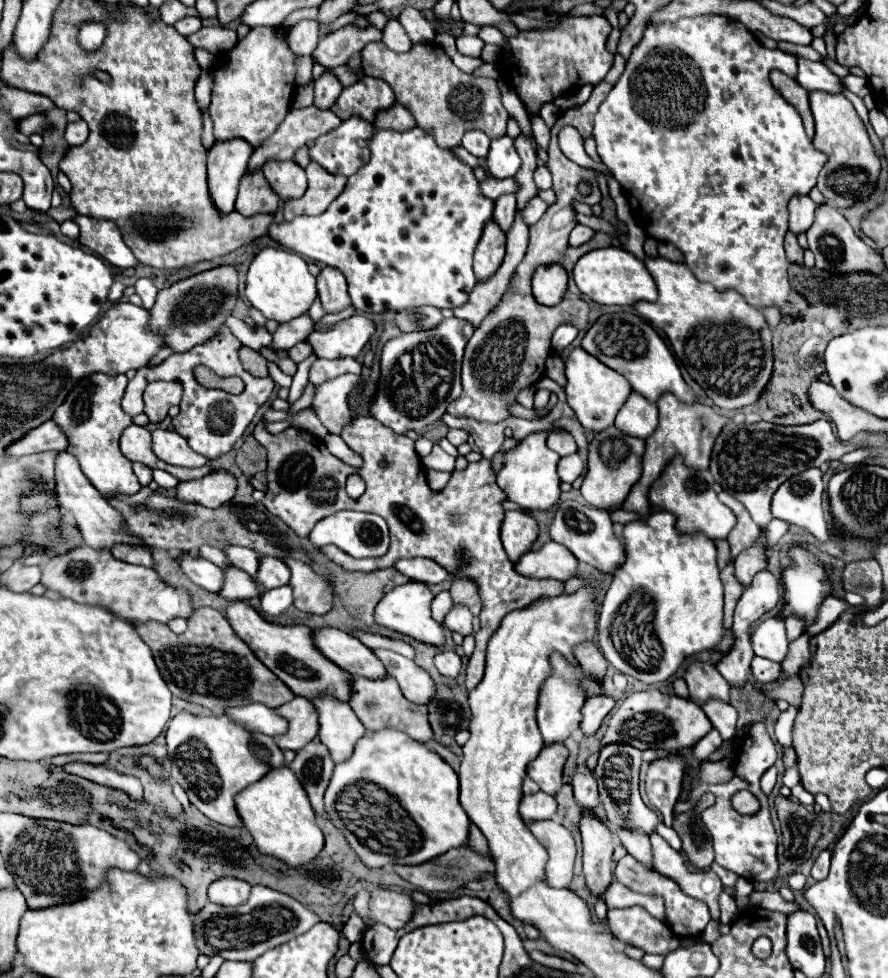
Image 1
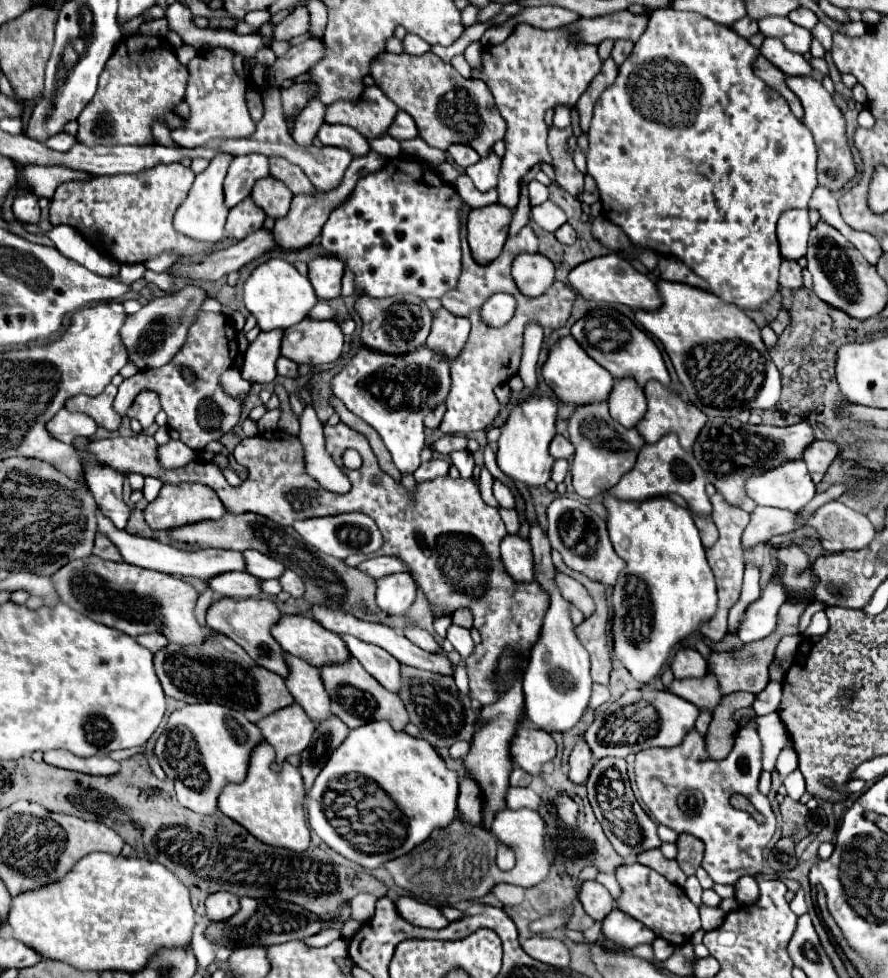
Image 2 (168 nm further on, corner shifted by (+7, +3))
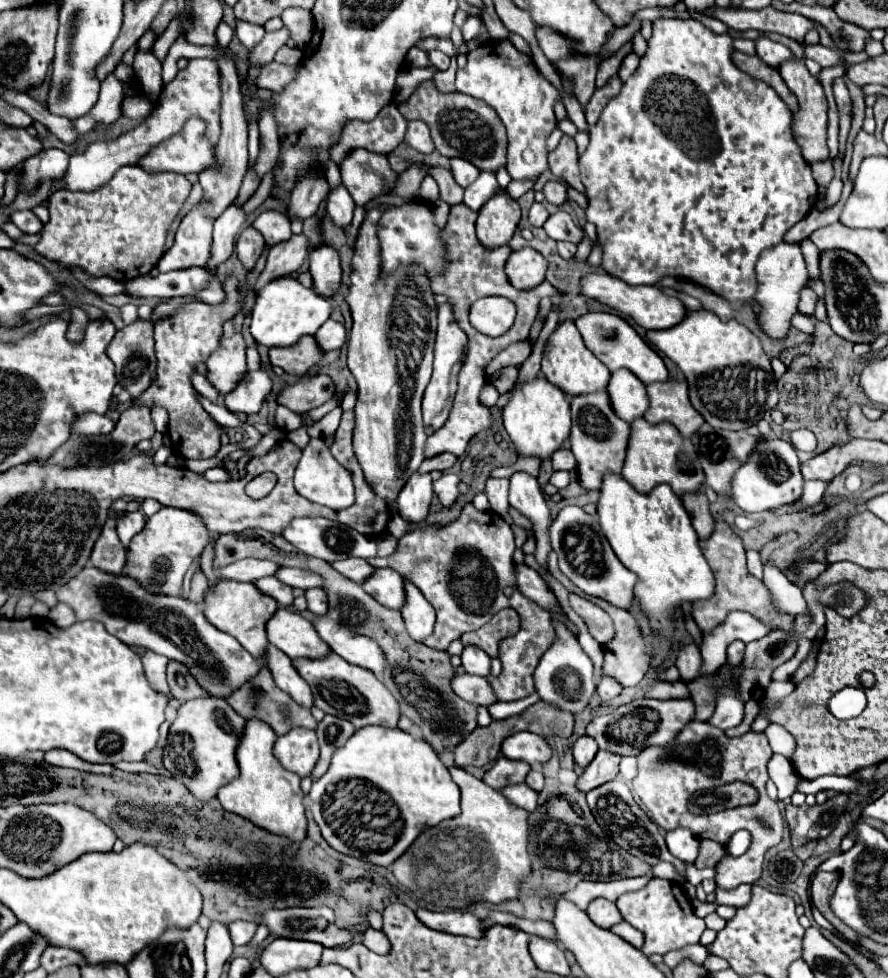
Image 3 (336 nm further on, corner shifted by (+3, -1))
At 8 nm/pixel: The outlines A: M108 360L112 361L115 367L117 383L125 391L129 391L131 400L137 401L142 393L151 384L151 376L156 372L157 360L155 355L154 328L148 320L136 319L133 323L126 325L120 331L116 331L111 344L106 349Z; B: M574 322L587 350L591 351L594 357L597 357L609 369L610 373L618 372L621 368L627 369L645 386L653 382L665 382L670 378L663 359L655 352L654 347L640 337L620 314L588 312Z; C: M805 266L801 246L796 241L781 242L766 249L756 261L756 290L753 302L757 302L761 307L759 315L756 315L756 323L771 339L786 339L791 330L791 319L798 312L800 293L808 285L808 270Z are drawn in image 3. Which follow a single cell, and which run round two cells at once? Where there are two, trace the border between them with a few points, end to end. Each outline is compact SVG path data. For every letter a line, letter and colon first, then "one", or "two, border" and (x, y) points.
A: one
B: one
C: one

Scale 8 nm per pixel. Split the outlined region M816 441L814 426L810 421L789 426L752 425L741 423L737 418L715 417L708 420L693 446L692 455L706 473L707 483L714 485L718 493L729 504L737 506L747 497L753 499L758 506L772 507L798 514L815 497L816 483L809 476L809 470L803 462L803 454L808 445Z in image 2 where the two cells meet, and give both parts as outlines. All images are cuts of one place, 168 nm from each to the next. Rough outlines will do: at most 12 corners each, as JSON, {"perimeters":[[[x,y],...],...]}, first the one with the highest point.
{"perimeters":[[[708,420],[692,455],[729,504],[747,481],[803,460],[810,421]],[[803,460],[753,476],[758,506],[798,514],[815,497]]]}

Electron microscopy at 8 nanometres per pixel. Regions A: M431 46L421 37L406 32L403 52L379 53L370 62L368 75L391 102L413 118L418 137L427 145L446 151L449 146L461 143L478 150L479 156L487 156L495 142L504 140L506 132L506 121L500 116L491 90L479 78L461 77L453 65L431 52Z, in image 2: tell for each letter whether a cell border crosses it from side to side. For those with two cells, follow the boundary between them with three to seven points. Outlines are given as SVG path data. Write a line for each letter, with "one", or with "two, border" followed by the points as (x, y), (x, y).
A: two, border (430, 50), (417, 55), (403, 52)

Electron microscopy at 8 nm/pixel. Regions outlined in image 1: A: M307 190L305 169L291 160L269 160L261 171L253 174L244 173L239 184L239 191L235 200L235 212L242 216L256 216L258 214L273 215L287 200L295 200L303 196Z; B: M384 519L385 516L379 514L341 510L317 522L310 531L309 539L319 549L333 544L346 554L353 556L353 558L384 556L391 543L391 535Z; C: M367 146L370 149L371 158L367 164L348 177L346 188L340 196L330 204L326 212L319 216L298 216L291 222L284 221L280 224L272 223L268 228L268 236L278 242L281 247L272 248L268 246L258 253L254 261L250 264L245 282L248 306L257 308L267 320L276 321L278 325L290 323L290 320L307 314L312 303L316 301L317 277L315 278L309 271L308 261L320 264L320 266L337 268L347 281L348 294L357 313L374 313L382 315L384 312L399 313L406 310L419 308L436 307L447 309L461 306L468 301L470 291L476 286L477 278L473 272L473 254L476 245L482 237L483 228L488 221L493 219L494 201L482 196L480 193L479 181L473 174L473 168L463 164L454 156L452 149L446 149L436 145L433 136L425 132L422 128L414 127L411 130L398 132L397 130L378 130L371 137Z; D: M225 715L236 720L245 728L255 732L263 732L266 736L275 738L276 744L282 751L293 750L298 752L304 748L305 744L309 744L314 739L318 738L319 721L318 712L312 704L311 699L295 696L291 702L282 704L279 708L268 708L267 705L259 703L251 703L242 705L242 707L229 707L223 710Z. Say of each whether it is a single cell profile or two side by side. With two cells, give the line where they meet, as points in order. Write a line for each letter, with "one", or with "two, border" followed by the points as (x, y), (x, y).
A: two, border (260, 171), (263, 173), (263, 177), (269, 187), (277, 195), (280, 205)
B: one
C: two, border (281, 247), (289, 248), (308, 260)
D: two, border (277, 709), (277, 713), (287, 726), (285, 731), (275, 739)

